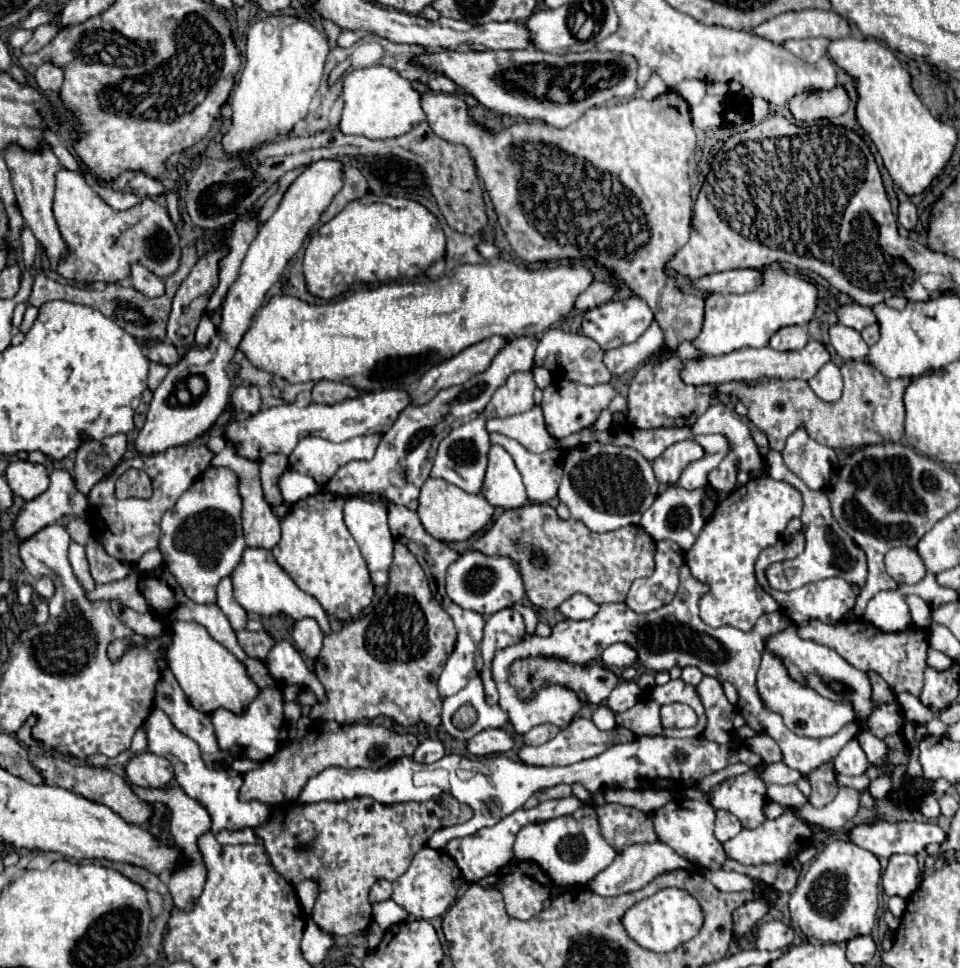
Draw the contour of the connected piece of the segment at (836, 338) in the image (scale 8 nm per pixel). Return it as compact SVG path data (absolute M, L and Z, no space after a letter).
M836 323L836 325L832 325L828 329L828 333L830 333L832 347L836 349L836 353L842 359L846 359L846 361L850 361L850 359L856 359L856 361L866 359L868 347L866 347L866 343L864 343L864 339L860 337L858 331Z

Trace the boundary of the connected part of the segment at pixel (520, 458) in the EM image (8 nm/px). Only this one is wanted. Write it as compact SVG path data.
M490 433L490 443L502 445L512 455L518 471L522 473L528 499L532 503L546 503L556 497L558 483L562 477L562 451L552 449L544 453L532 453L518 441L500 433Z

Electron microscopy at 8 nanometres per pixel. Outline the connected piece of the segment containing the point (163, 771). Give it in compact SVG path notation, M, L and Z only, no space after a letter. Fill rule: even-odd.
M144 751L128 761L126 775L140 787L164 787L174 777L174 769L166 757Z

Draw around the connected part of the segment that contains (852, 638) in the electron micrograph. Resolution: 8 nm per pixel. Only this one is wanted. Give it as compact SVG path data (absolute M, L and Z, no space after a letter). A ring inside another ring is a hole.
M854 619L854 621L838 623L838 625L810 621L806 627L798 629L798 635L802 639L810 639L834 649L842 659L846 659L850 665L854 665L856 669L864 673L876 671L896 695L906 691L918 697L922 691L922 677L924 677L926 653L928 653L928 629L920 629L912 625L904 631L884 633L872 623L868 621L864 623L862 619Z

